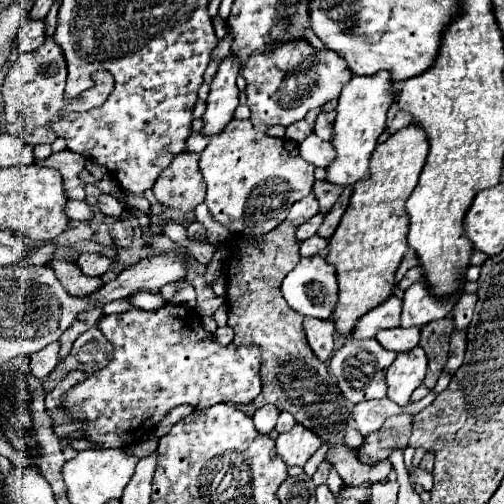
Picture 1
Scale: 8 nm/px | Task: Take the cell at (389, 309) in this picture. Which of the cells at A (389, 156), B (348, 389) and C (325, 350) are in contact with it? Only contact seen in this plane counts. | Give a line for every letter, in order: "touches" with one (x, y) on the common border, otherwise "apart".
A: touches (367, 312)
B: touches (363, 338)
C: apart

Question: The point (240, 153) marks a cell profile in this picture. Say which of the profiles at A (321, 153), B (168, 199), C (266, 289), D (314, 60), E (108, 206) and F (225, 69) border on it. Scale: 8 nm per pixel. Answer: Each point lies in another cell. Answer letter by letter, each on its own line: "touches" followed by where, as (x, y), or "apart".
A: touches (303, 158)
B: touches (202, 177)
C: touches (278, 224)
D: touches (254, 126)
E: apart
F: touches (221, 129)

